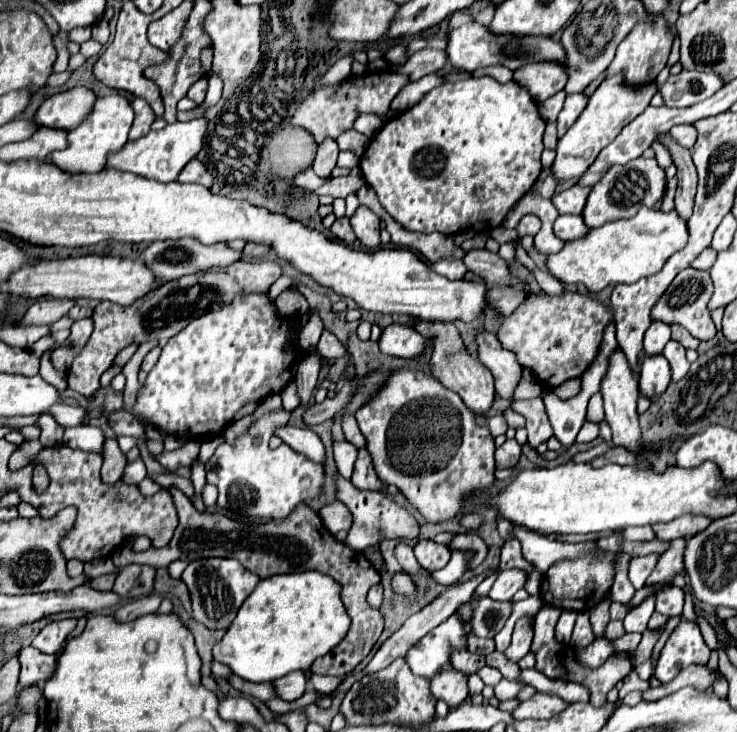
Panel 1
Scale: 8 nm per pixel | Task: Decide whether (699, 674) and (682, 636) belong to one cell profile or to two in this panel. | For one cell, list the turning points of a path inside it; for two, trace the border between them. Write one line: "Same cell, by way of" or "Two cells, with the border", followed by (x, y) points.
Two cells, with the border (663, 684), (672, 681), (683, 669), (689, 667), (689, 665), (708, 665)

